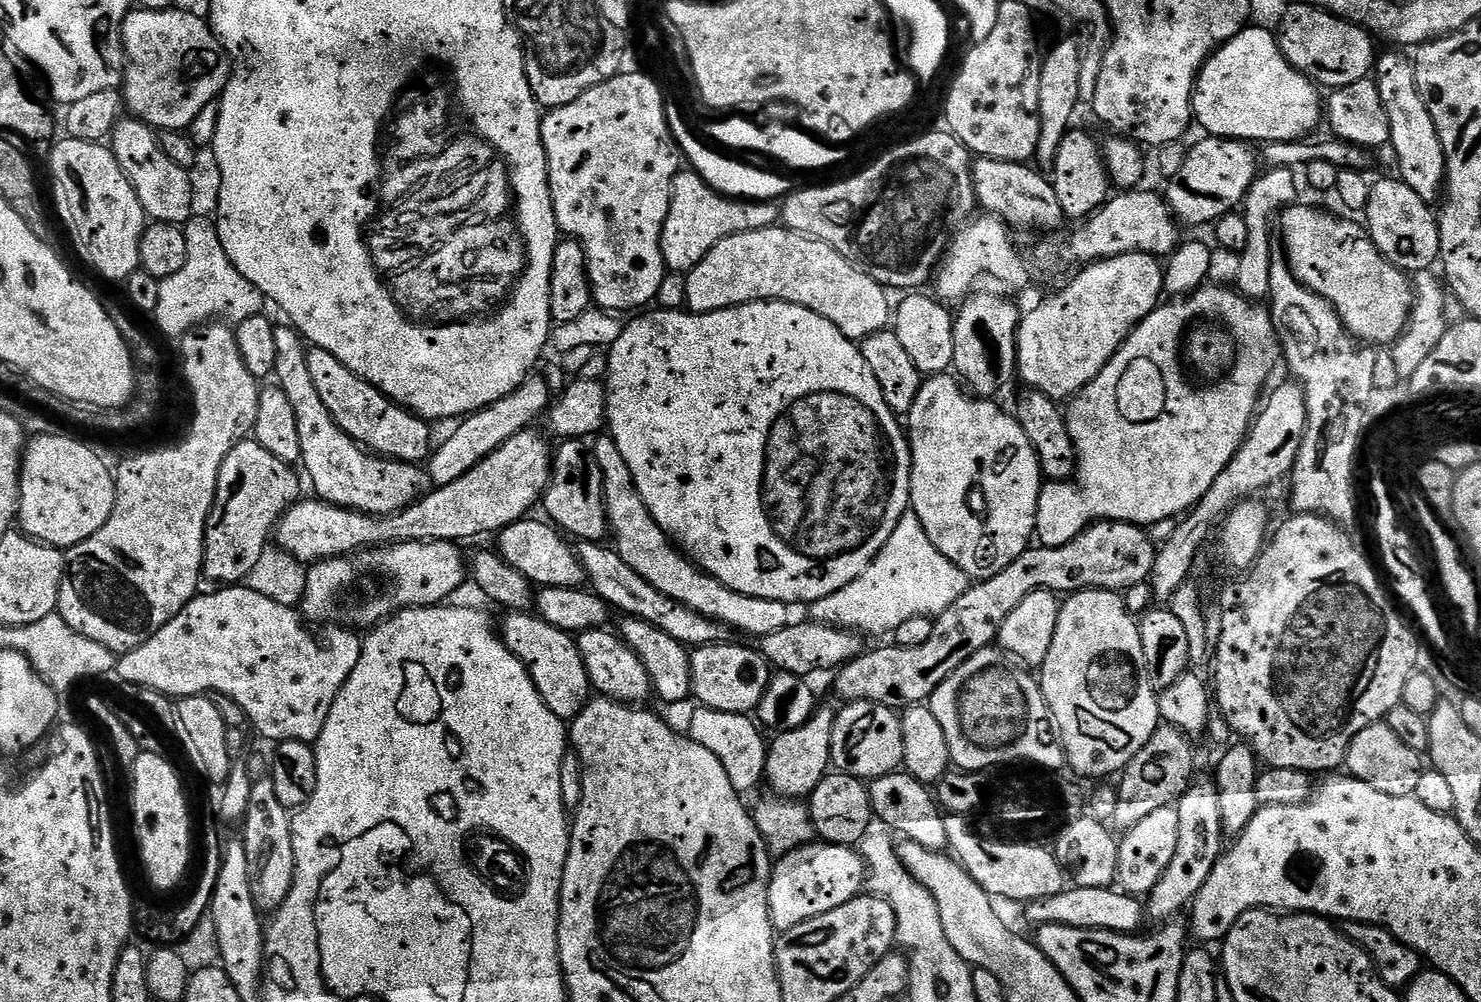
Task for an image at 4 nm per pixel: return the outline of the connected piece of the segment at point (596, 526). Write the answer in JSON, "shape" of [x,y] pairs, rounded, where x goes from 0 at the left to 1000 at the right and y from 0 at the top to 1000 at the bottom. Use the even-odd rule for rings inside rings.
{"shape":[[[396,438],[381,439],[377,445],[379,447],[375,448],[373,457],[373,473],[370,477],[370,488],[366,496],[366,508],[367,507],[368,511],[367,514],[387,540],[407,540],[407,535],[411,534],[412,524],[408,500],[406,469],[404,469],[404,457],[401,457],[400,443]]]}

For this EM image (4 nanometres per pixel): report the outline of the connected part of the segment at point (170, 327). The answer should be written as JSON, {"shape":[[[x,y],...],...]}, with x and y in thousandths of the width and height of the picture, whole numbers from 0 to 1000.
{"shape":[[[130,215],[124,225],[124,230],[126,234],[126,261],[120,273],[115,273],[115,277],[108,281],[107,309],[104,313],[106,325],[113,335],[124,337],[141,321],[161,321],[176,314],[180,306],[178,294],[166,281],[166,277],[158,269],[158,261],[153,257],[145,219],[142,215]]]}

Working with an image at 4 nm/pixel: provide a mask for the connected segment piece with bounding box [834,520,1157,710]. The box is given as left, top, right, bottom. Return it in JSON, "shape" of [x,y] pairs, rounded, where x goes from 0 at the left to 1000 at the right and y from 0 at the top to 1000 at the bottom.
{"shape":[[[744,519],[735,524],[731,533],[726,535],[720,545],[706,547],[704,545],[695,545],[679,569],[671,573],[667,579],[657,582],[635,615],[631,616],[630,635],[627,641],[621,645],[608,647],[591,647],[589,651],[581,650],[581,654],[573,659],[564,672],[563,691],[568,695],[568,700],[575,701],[584,699],[595,703],[603,709],[610,709],[614,705],[621,705],[629,700],[631,689],[652,661],[660,649],[672,644],[675,634],[677,621],[682,617],[682,609],[694,593],[700,588],[705,588],[712,593],[723,593],[733,587],[745,587],[747,591],[758,592],[763,585],[768,585],[768,581],[775,579],[778,574],[781,544],[777,534],[770,524],[761,523],[757,519]]]}

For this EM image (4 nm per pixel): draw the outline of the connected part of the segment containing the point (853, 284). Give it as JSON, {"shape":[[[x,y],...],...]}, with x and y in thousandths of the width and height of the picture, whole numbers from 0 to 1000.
{"shape":[[[529,226],[506,230],[488,238],[482,250],[479,250],[479,253],[477,253],[477,257],[474,257],[474,261],[464,272],[464,277],[464,306],[468,311],[484,311],[488,307],[498,307],[500,303],[510,303],[512,299],[527,299],[550,309],[550,313],[566,325],[571,337],[579,341],[591,331],[598,330],[604,315],[603,304],[600,304],[600,292],[596,283],[577,266],[558,242],[542,236],[541,232],[535,232]]]}

